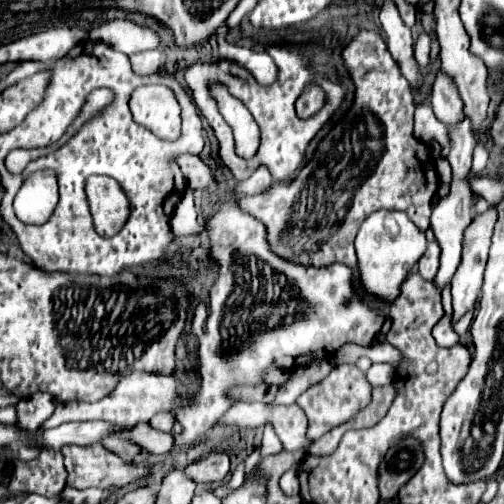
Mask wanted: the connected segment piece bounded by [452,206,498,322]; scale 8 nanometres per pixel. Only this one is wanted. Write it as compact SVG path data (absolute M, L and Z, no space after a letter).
M492 206L490 210L482 212L482 214L476 214L472 218L472 224L466 228L466 234L464 234L464 244L462 244L462 262L452 278L452 300L454 300L454 322L470 308L476 306L476 300L478 300L478 294L480 294L480 288L482 288L482 274L484 274L484 268L486 268L486 260L488 260L488 250L490 250L490 234L494 230L494 224L496 224L496 218L498 218L498 212L496 208Z

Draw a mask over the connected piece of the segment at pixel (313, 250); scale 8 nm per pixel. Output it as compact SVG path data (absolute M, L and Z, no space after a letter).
M362 30L342 50L342 62L348 68L354 82L354 100L350 108L338 118L330 132L316 148L316 156L302 166L300 174L286 184L272 184L270 190L256 196L256 218L266 226L266 240L274 254L290 262L306 266L326 266L340 262L344 266L356 266L354 238L366 216L376 210L400 210L420 228L430 226L432 198L438 190L438 172L424 142L414 138L412 114L414 96L406 78L400 74L398 64L390 56L384 38L378 32Z

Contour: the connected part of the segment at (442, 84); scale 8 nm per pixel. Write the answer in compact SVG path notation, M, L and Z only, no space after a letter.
M442 70L436 76L436 82L432 86L432 110L440 122L456 124L464 118L462 112L462 98L458 98L458 90L454 90L454 82L442 74Z

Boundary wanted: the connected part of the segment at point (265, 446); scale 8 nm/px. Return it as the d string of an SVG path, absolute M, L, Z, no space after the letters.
M266 426L266 428L264 428L264 440L262 440L262 446L260 446L260 458L280 454L282 450L284 450L284 446L280 444L278 436L274 434L274 430L272 430L270 426Z

